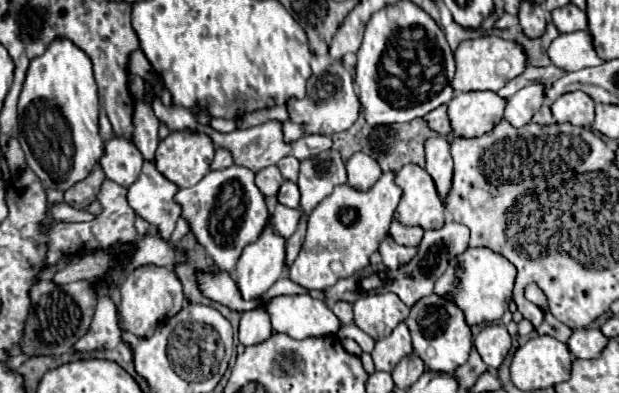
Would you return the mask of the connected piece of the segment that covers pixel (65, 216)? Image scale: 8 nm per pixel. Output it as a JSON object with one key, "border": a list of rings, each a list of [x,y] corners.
{"border":[[[66,202],[50,204],[50,206],[48,206],[48,214],[50,214],[54,220],[74,220],[74,222],[84,222],[84,220],[92,220],[92,218],[94,218],[92,214],[82,212],[82,210],[76,210],[76,208],[72,208],[70,204],[66,204]]]}

